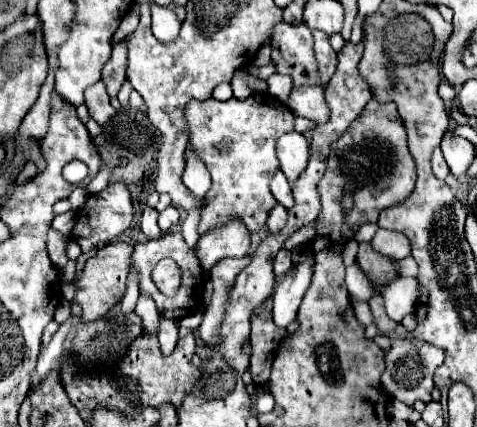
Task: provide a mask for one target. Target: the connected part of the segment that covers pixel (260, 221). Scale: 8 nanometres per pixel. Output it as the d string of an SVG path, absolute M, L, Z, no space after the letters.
M252 93L244 101L236 97L228 101L192 99L186 105L184 119L188 123L188 145L198 159L204 161L212 177L198 233L202 235L210 227L234 217L240 217L252 233L262 229L268 219L268 211L276 203L270 193L270 179L278 171L276 141L280 135L294 129L292 111L270 93Z

